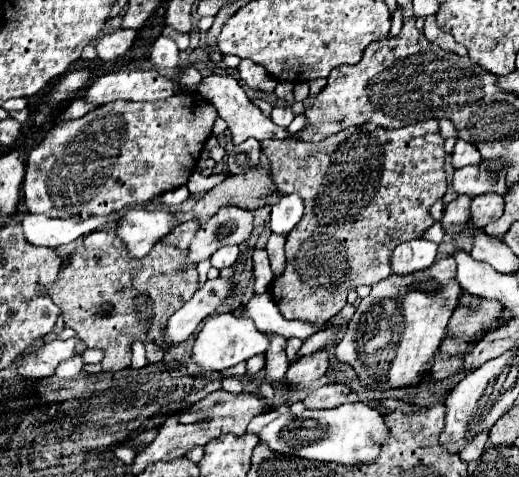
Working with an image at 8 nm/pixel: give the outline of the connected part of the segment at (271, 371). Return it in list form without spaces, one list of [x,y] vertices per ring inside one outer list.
[[[267,334],[269,338],[269,348],[265,352],[267,364],[265,364],[265,380],[273,382],[273,380],[283,380],[287,368],[289,368],[289,360],[285,356],[285,338],[277,336],[277,334]]]

